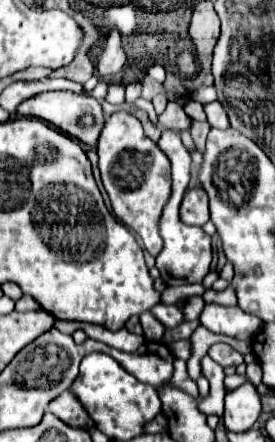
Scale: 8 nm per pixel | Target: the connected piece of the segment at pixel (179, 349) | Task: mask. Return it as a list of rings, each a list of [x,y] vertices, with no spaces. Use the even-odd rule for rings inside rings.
[[[181,339],[181,341],[175,341],[169,345],[171,353],[177,357],[177,359],[189,359],[191,357],[191,341],[189,339]]]

